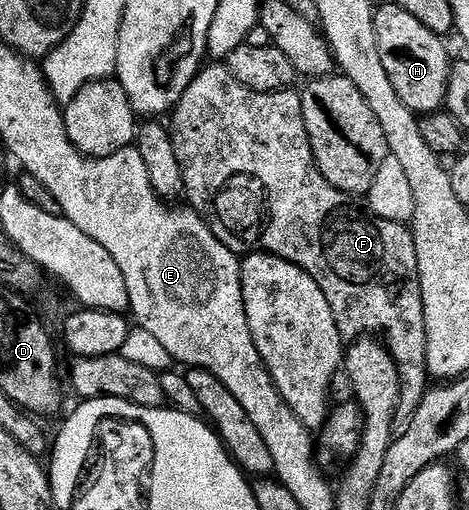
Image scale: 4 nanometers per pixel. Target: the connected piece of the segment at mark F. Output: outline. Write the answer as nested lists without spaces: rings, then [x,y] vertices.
[[[208,65],[193,77],[184,95],[177,98],[170,114],[174,156],[178,156],[178,164],[182,168],[187,205],[208,222],[210,216],[202,211],[214,202],[222,182],[234,182],[236,178],[254,182],[254,188],[250,190],[260,192],[258,218],[254,226],[256,232],[248,236],[248,240],[242,240],[242,256],[263,252],[302,268],[316,281],[318,288],[322,288],[326,300],[330,300],[330,312],[334,312],[341,338],[355,340],[379,336],[382,339],[400,374],[400,403],[396,409],[396,422],[408,423],[430,389],[426,364],[426,316],[422,308],[418,256],[411,229],[405,223],[382,220],[363,209],[360,211],[352,203],[355,202],[353,195],[334,189],[326,181],[316,166],[316,157],[312,154],[304,127],[302,100],[295,89],[259,94],[240,86],[227,65]]]

